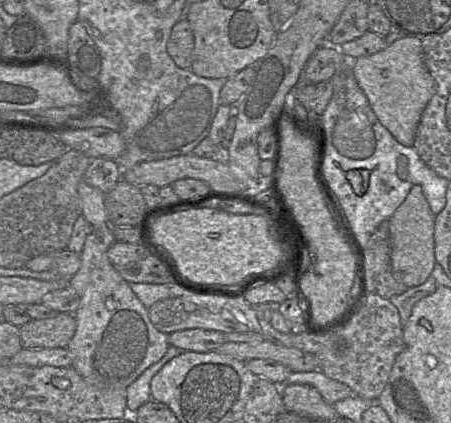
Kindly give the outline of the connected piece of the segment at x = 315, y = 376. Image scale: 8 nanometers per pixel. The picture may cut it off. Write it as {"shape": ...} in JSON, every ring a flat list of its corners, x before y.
{"shape":[[320,370,309,372,292,372,283,385,309,385,318,390,324,401,330,405,347,397,357,396,346,384,332,380]]}

